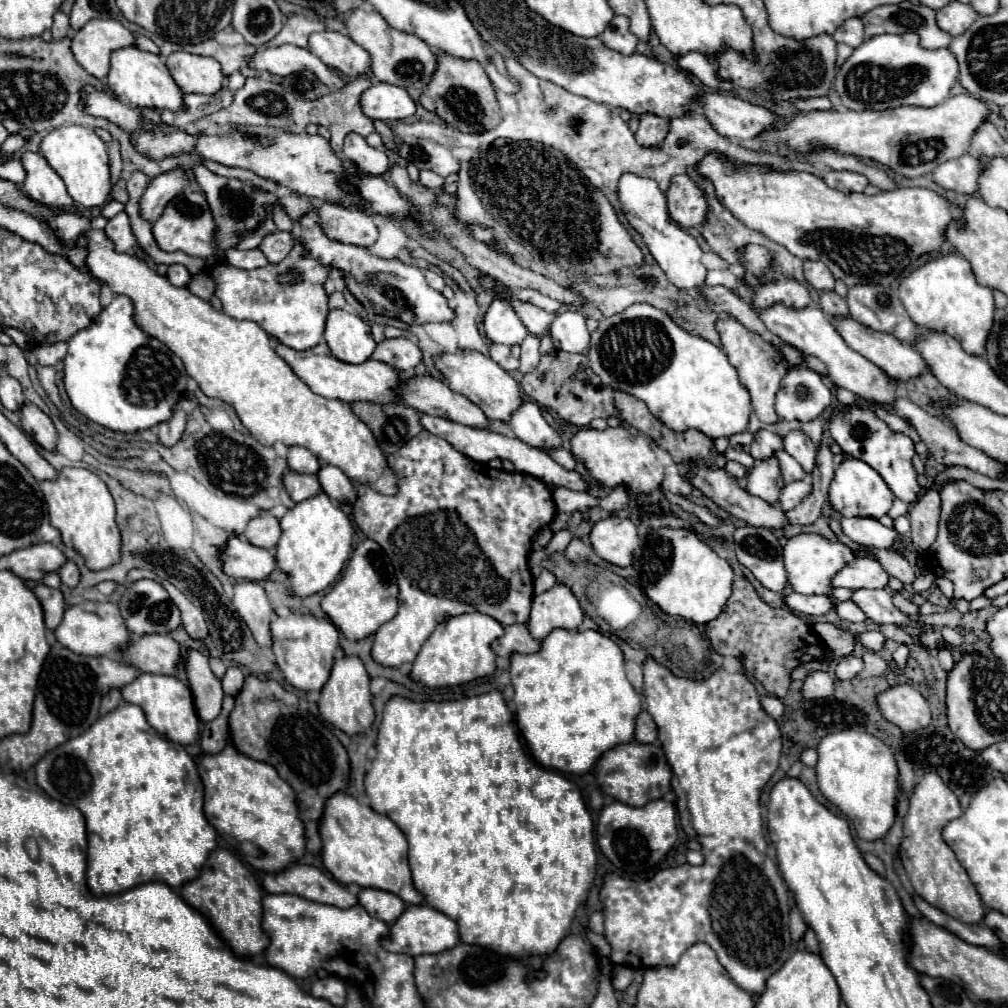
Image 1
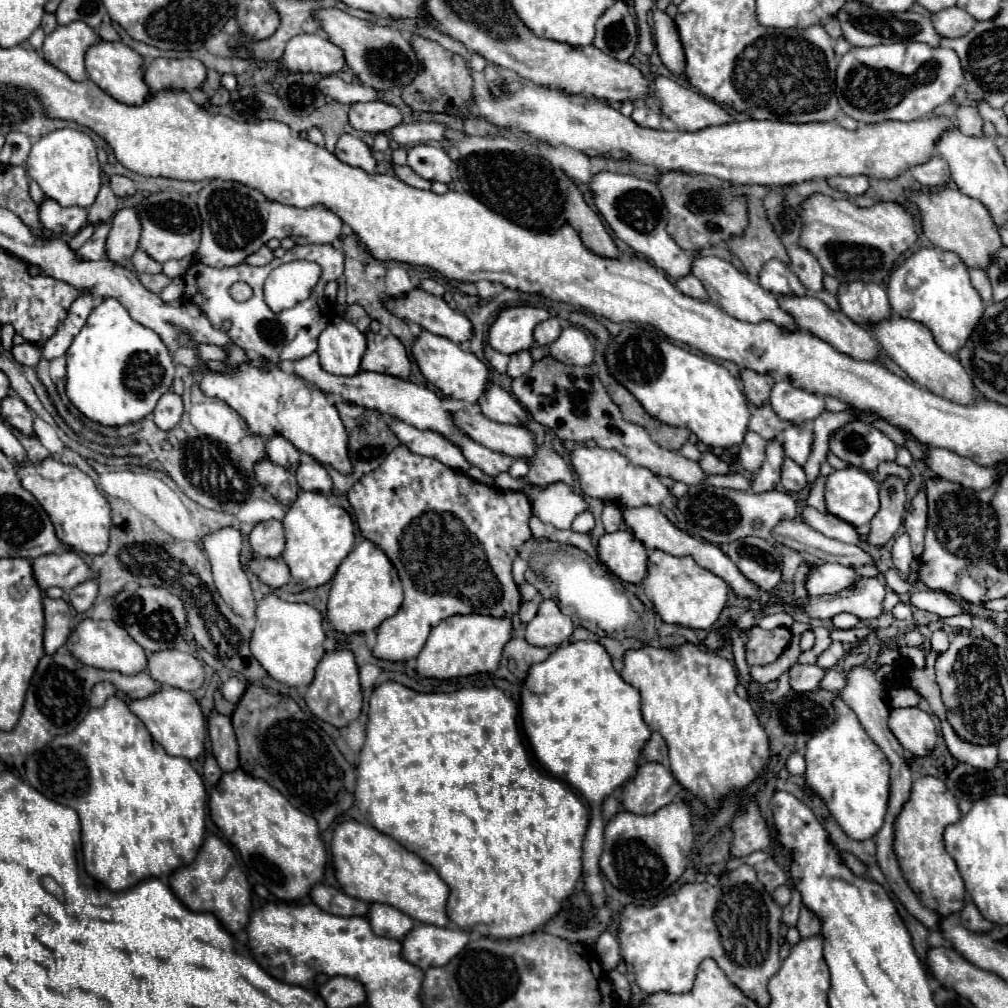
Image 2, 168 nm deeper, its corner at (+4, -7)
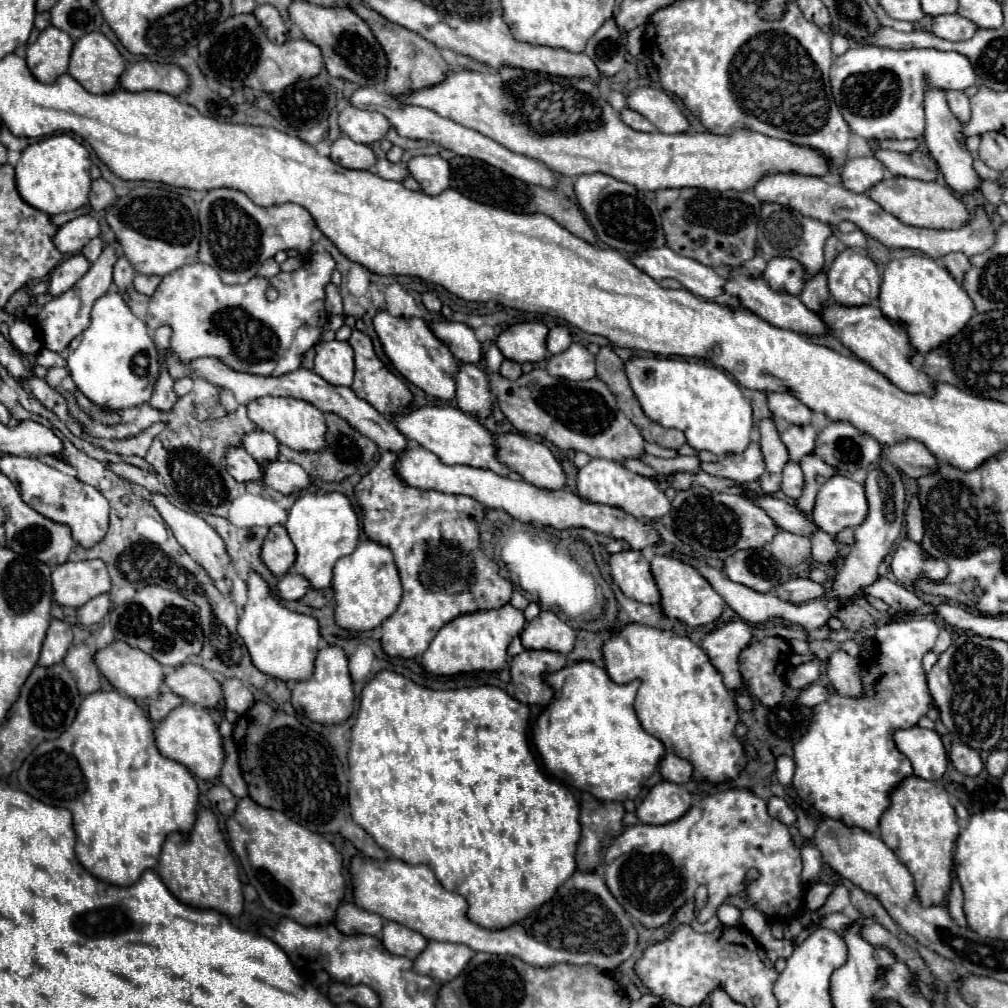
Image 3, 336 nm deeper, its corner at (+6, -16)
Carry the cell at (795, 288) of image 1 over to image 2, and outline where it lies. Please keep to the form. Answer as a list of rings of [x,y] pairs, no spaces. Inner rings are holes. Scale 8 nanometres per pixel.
[[[772,259],[766,263],[766,267],[760,273],[760,287],[770,291],[772,295],[796,295],[804,297],[808,291],[800,283],[800,279],[790,271],[788,265],[780,263],[778,259]]]

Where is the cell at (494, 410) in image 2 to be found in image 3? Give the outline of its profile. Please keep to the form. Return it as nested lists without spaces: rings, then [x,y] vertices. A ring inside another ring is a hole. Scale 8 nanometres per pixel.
[[[458,364],[454,382],[456,382],[458,408],[466,414],[488,416],[492,406],[492,396],[488,392],[486,374],[474,364]]]

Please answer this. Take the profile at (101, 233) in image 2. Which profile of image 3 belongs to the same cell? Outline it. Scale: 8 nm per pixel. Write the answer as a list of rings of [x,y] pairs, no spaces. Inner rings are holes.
[[[82,254],[66,258],[60,266],[54,268],[54,274],[50,274],[48,294],[60,296],[68,292],[88,272],[88,268],[90,268],[90,262]]]

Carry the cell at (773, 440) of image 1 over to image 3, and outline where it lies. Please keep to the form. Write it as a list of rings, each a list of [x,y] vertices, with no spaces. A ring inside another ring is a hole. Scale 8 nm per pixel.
[[[752,442],[744,452],[726,454],[722,462],[702,462],[700,468],[704,468],[708,474],[724,476],[742,484],[752,484],[764,474],[764,458],[760,452],[760,446]]]

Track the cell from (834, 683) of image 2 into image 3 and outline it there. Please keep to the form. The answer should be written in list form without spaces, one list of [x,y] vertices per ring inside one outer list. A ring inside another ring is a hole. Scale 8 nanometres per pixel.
[[[810,684],[808,688],[800,690],[800,694],[798,694],[796,702],[798,702],[800,706],[808,706],[808,708],[814,708],[816,704],[824,702],[826,698],[828,698],[828,694],[826,694],[826,688],[824,688],[824,686],[820,686],[820,684]]]

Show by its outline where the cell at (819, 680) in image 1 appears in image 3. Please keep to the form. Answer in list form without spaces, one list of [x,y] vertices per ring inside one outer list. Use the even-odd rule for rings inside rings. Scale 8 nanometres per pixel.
[[[810,660],[810,662],[804,662],[804,664],[798,664],[798,666],[792,666],[792,674],[788,676],[788,684],[794,688],[794,690],[802,690],[806,686],[810,686],[812,682],[818,680],[818,662],[816,660]]]

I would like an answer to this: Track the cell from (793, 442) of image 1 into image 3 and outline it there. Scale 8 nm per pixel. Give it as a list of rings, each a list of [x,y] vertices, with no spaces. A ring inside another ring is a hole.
[[[790,424],[780,432],[780,438],[786,444],[786,448],[790,452],[790,458],[794,462],[800,462],[802,456],[814,452],[816,436],[818,436],[818,430],[812,424],[804,424],[804,426]]]

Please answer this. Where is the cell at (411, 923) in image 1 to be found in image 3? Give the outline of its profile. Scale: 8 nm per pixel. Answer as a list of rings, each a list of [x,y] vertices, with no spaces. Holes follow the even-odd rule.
[[[428,942],[428,948],[416,958],[414,968],[440,984],[452,982],[472,960],[474,952],[464,944],[452,942]]]

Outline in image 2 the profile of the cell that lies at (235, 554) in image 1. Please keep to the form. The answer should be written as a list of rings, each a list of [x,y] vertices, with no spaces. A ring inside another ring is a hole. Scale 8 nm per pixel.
[[[252,557],[248,561],[248,569],[266,585],[282,587],[290,581],[290,571],[282,559],[262,559]]]

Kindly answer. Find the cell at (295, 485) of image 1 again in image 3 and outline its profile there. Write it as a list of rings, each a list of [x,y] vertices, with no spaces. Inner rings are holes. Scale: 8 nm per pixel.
[[[242,446],[228,448],[224,454],[224,460],[226,460],[226,468],[234,480],[248,482],[248,480],[256,480],[256,476],[260,476],[260,464],[256,460],[252,460],[252,456],[248,456],[248,452]]]

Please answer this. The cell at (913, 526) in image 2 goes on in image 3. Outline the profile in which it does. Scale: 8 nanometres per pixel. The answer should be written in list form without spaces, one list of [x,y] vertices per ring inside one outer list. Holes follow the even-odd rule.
[[[914,496],[908,504],[906,510],[906,530],[908,530],[908,538],[912,542],[922,542],[924,536],[924,524],[922,524],[922,510],[920,510],[920,502]]]

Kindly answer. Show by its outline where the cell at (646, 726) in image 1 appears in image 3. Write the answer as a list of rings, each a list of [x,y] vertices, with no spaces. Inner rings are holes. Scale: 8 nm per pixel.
[[[666,754],[666,758],[662,760],[660,764],[660,772],[662,776],[668,780],[668,782],[674,782],[674,784],[688,784],[692,782],[692,764],[684,758],[678,758],[674,754]]]

